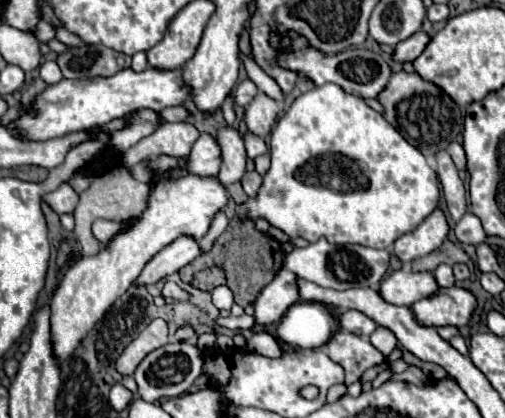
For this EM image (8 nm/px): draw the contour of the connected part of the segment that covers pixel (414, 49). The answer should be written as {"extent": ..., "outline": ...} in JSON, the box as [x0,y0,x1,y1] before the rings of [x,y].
{"extent":[393,30,431,62],"outline":[[[419,30],[417,34],[413,34],[413,38],[407,38],[405,42],[399,42],[395,46],[395,52],[393,52],[393,58],[399,60],[399,62],[409,62],[409,60],[415,60],[423,54],[425,46],[431,42],[431,34]]]}

